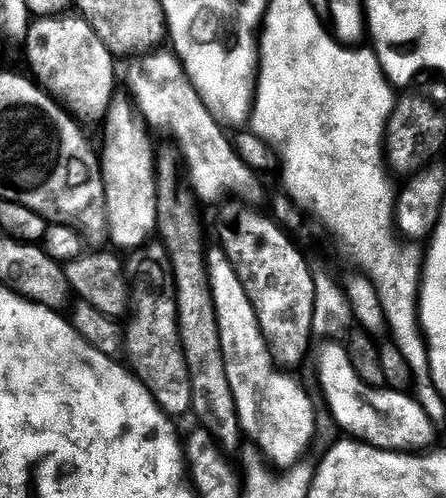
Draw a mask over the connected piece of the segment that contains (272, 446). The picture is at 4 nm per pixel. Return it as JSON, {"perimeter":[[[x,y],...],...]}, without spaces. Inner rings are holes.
{"perimeter":[[[208,248],[205,253],[207,275],[211,280],[211,294],[221,331],[225,371],[229,371],[229,387],[233,387],[239,421],[243,424],[244,434],[255,440],[256,447],[277,468],[283,469],[279,471],[294,470],[315,441],[315,405],[303,390],[302,383],[277,364],[237,271],[231,266],[224,249],[214,248]]]}

